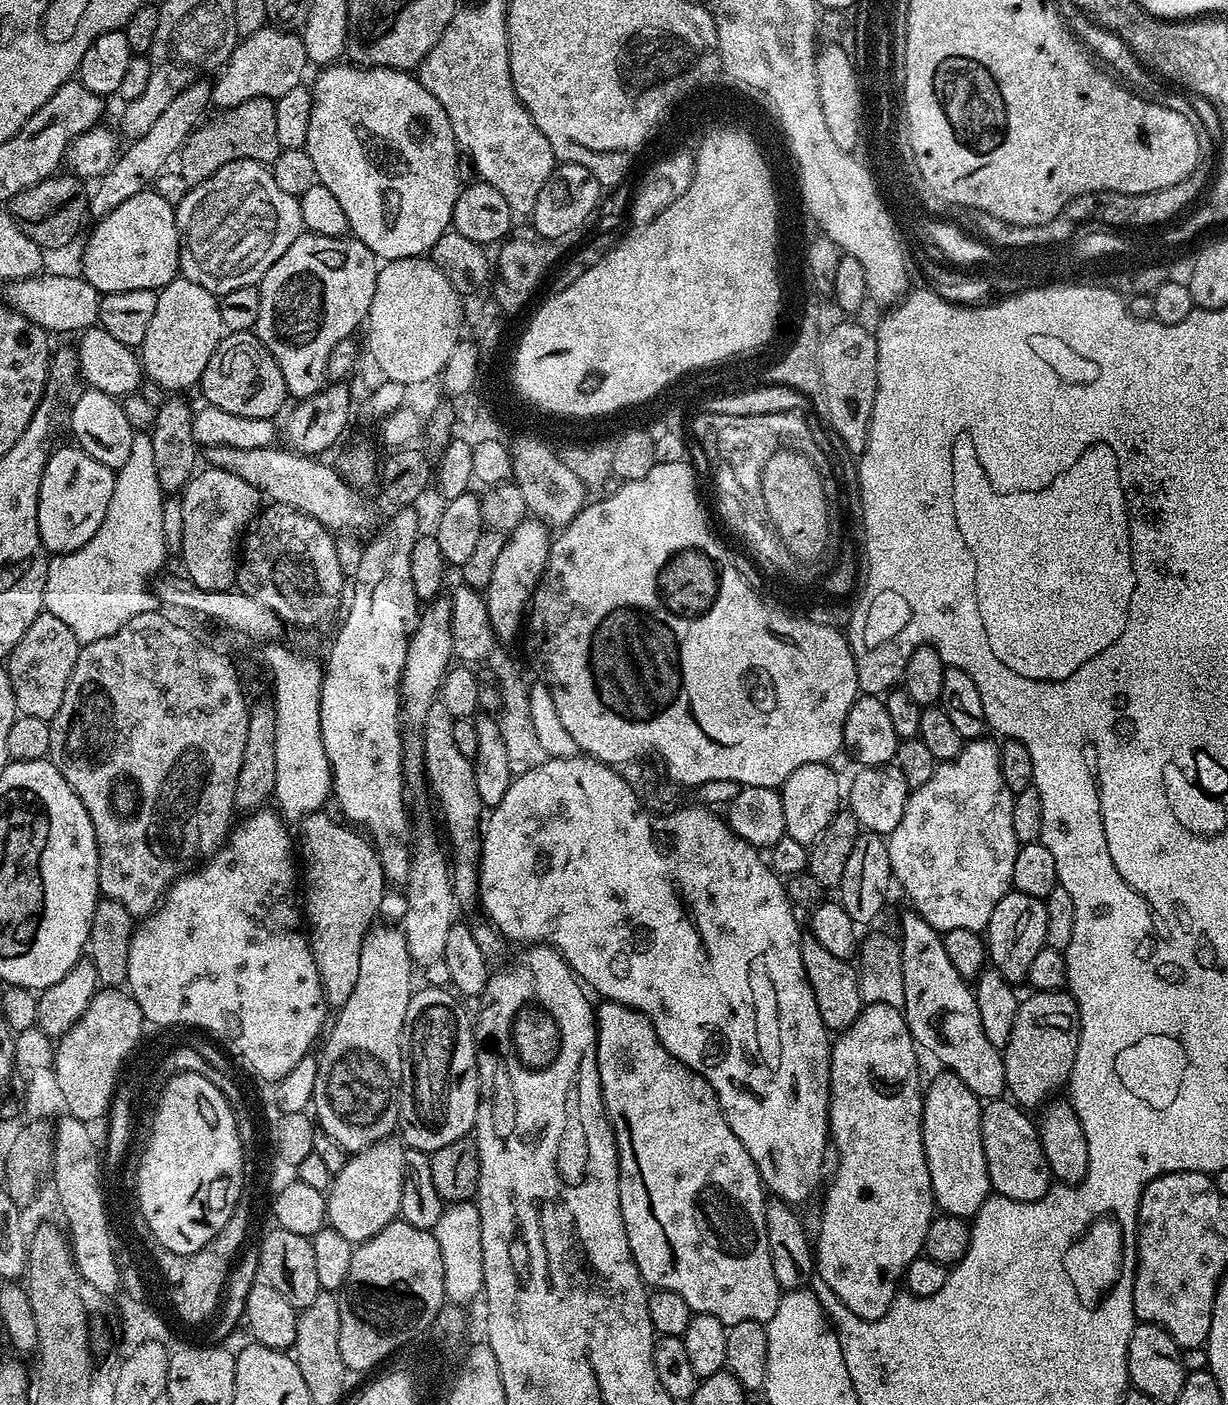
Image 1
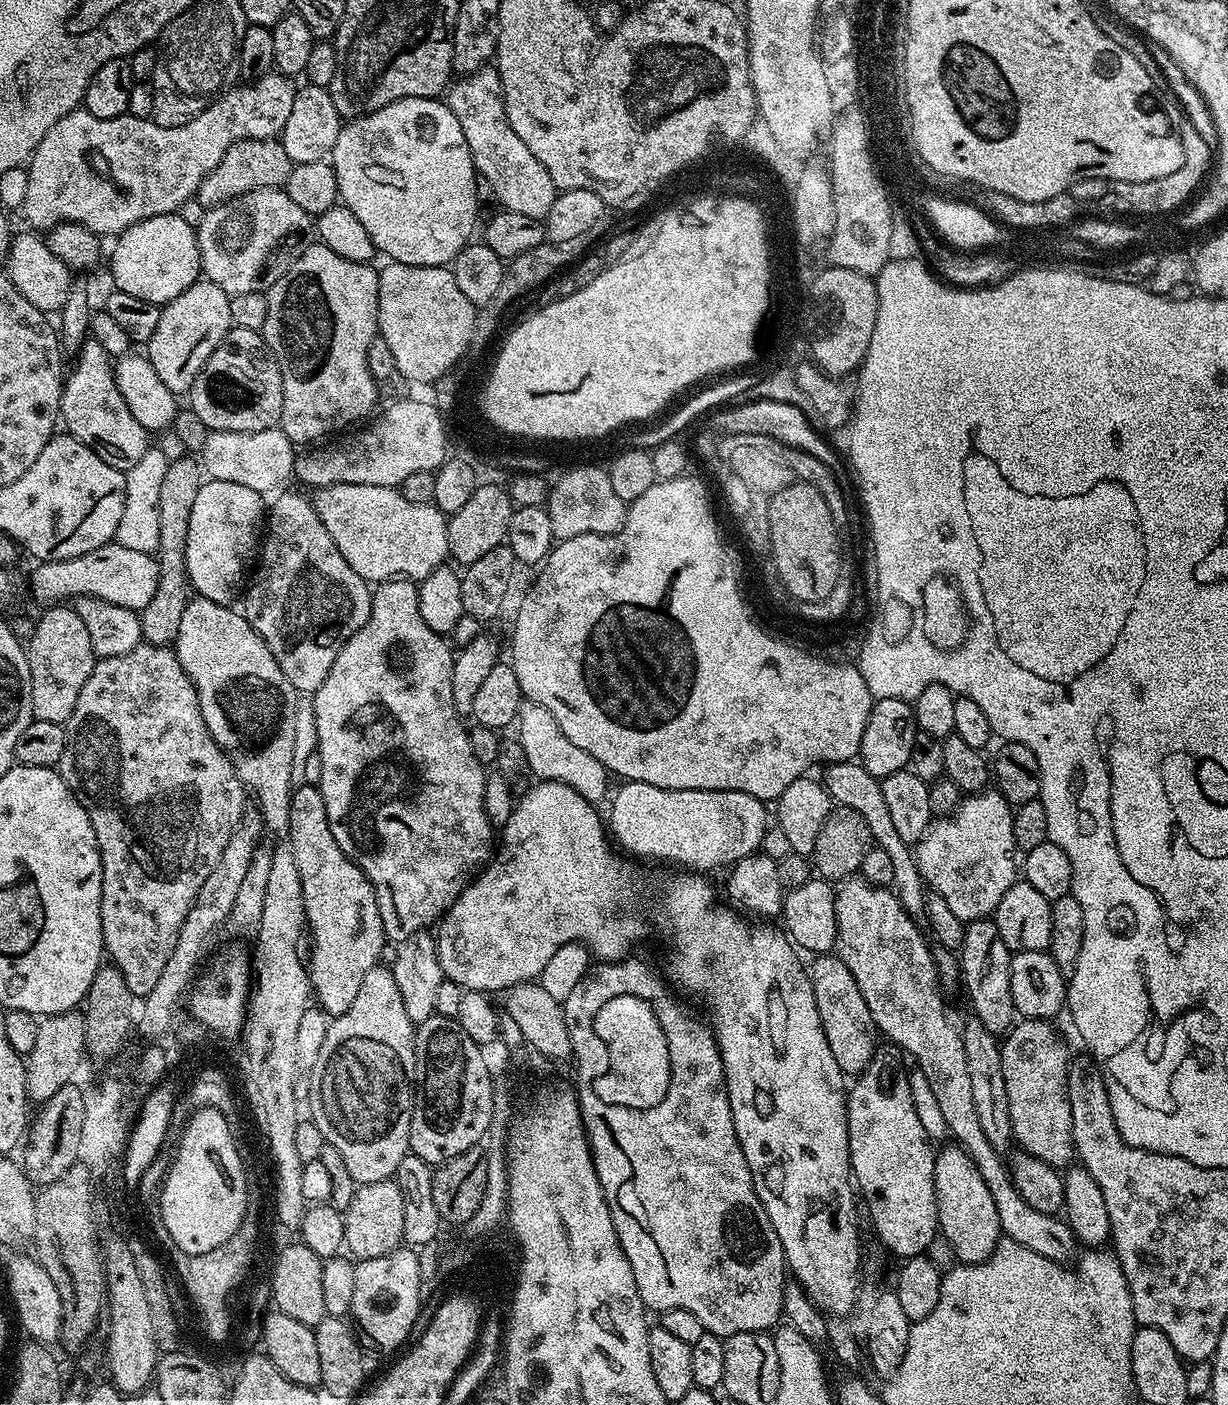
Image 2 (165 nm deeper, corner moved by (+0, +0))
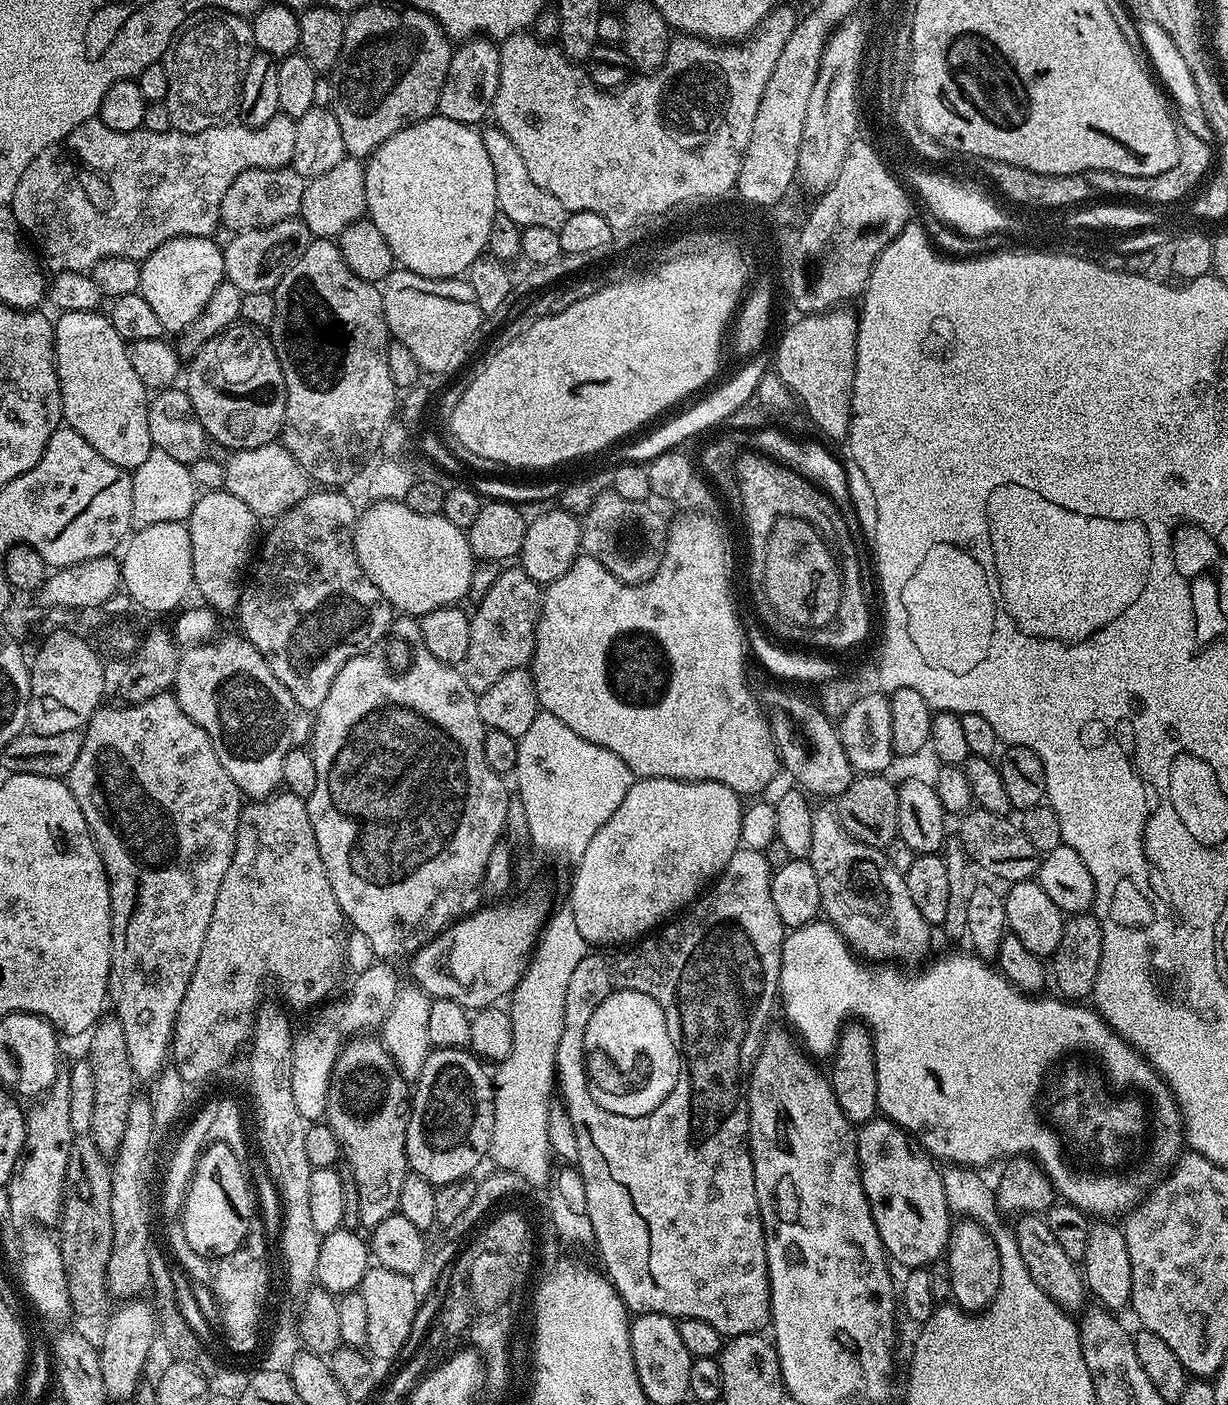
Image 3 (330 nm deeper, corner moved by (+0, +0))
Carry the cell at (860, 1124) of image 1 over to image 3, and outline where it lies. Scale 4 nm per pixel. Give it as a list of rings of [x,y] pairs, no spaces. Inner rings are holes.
[[[877,1118],[863,1125],[856,1134],[856,1153],[860,1159],[860,1177],[870,1202],[878,1234],[884,1243],[884,1251],[893,1261],[905,1264],[905,1269],[932,1266],[936,1259],[945,1255],[948,1237],[952,1234],[954,1219],[948,1213],[949,1189],[946,1180],[940,1177],[937,1161],[928,1155],[920,1143],[912,1138],[892,1120]]]

